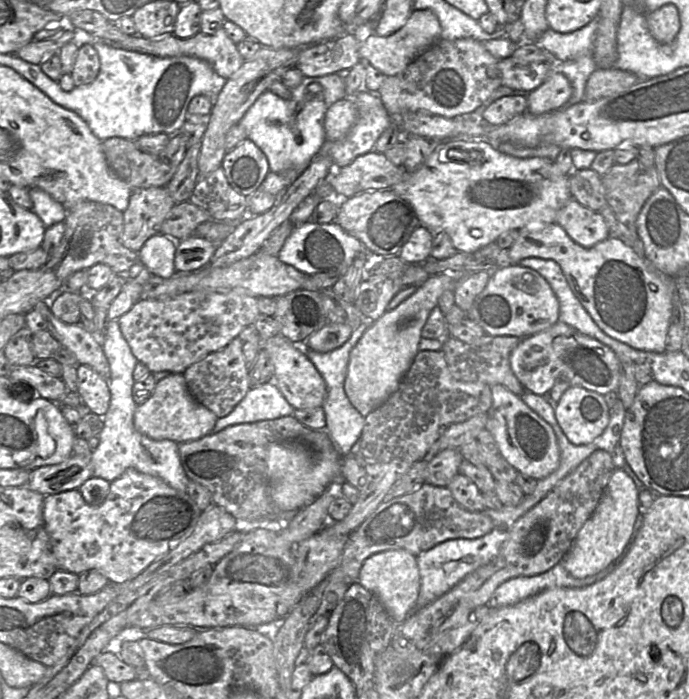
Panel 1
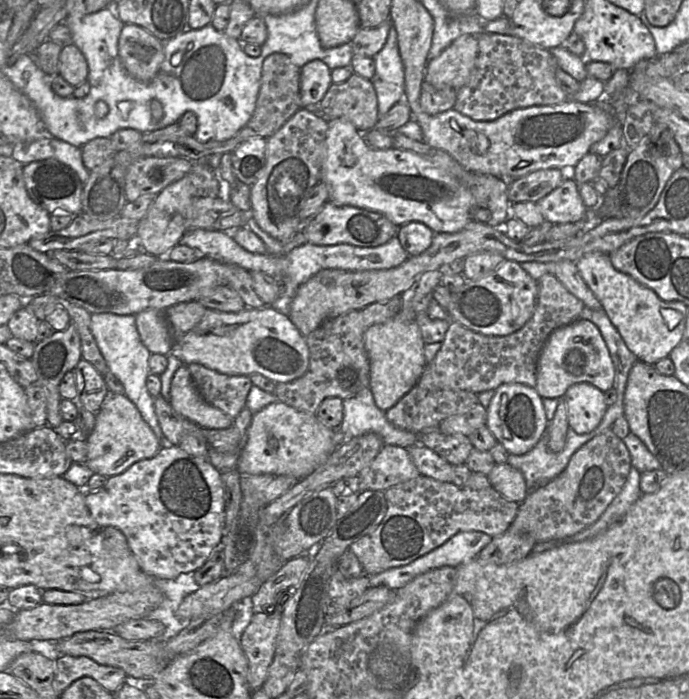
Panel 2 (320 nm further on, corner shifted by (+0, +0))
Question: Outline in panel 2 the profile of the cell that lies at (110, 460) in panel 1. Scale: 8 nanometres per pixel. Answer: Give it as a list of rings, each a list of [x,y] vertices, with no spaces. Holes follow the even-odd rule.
[[[92,314],[91,332],[108,368],[124,386],[126,397],[136,406],[144,421],[164,444],[163,432],[154,408],[154,398],[146,386],[147,377],[150,375],[151,353],[140,339],[135,315]]]

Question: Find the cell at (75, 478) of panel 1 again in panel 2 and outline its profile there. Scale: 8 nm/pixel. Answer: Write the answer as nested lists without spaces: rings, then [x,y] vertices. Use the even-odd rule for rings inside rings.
[[[110,394],[96,413],[95,427],[85,441],[88,453],[83,465],[107,478],[123,474],[135,463],[155,457],[164,445],[126,395],[117,394]]]

